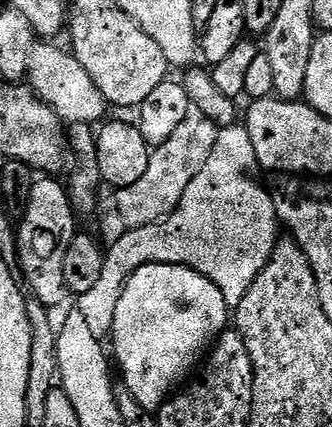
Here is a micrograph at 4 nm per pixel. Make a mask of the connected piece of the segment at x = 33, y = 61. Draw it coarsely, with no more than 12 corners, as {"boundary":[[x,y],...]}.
{"boundary":[[35,45],[30,89],[63,123],[95,124],[108,104],[84,64]]}

